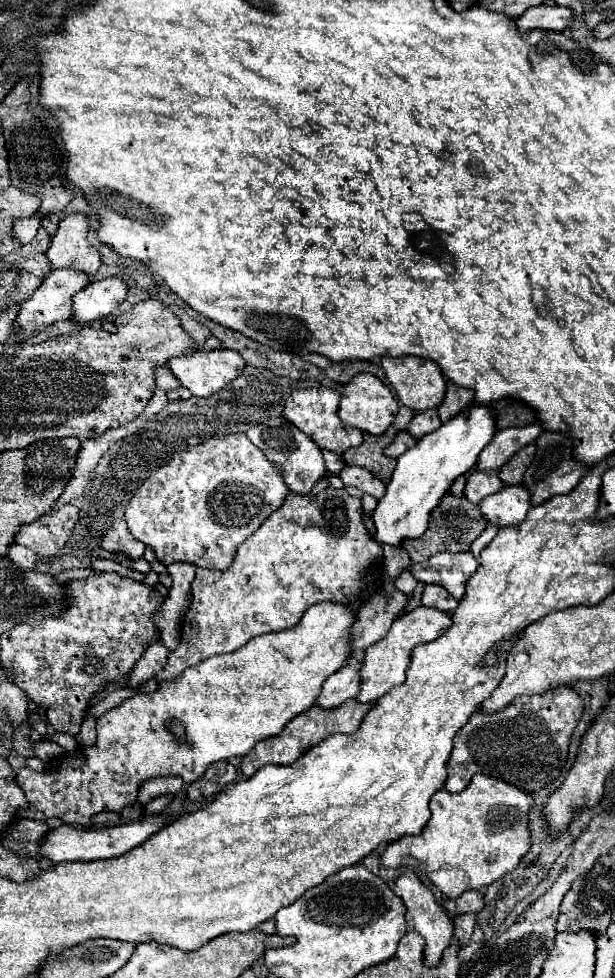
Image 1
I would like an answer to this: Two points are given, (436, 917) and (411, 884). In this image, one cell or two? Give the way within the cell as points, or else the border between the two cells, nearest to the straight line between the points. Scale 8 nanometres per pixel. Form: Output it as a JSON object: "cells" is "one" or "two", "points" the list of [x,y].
{"cells":"one","points":[[426,899]]}

